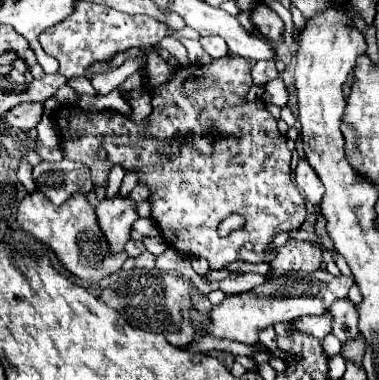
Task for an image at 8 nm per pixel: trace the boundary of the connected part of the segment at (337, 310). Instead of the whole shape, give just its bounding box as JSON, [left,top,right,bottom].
[329,299,359,343]

